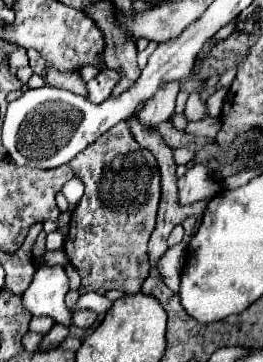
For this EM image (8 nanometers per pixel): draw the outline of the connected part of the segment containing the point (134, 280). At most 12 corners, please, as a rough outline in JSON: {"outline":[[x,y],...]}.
{"outline":[[129,123],[71,161],[79,293],[137,293],[161,175]]}

